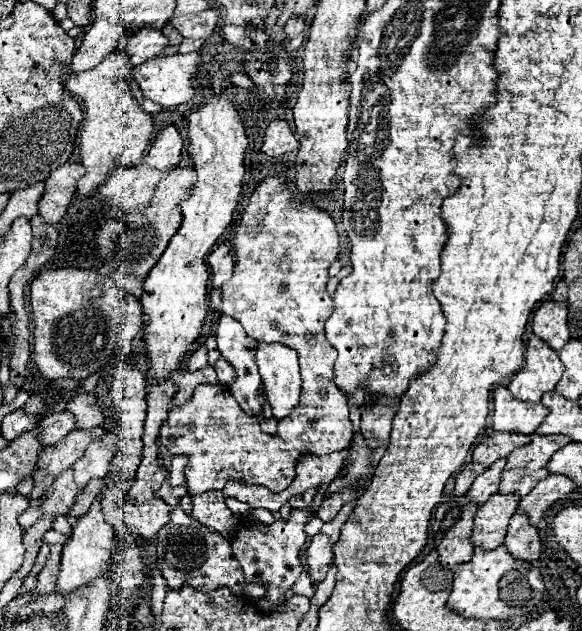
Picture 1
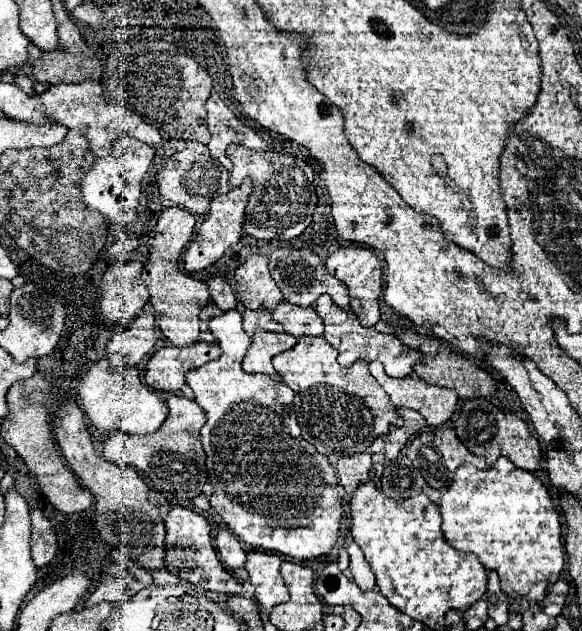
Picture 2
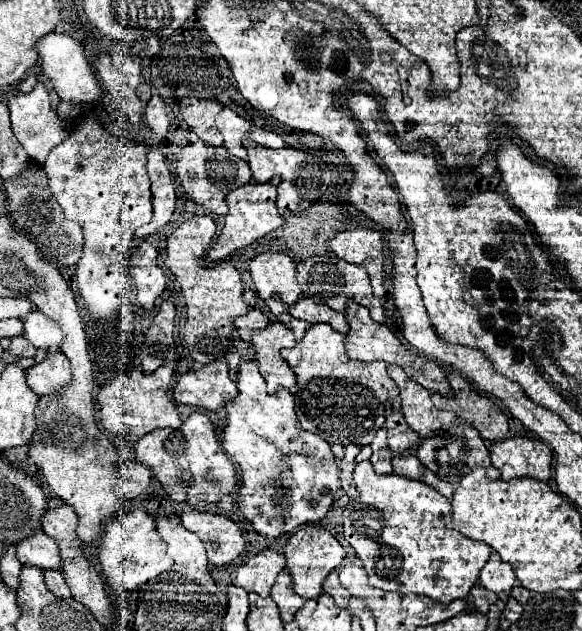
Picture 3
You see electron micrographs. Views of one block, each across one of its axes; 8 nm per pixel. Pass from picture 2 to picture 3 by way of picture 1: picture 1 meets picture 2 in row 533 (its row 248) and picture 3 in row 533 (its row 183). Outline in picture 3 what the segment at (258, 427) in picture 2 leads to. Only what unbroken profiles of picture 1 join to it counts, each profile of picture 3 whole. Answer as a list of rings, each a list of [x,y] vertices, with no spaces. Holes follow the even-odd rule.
[[[254,362],[242,364],[238,368],[238,390],[240,394],[226,404],[228,424],[224,428],[222,446],[242,474],[242,488],[238,490],[242,514],[252,522],[256,532],[268,538],[280,538],[294,532],[302,524],[322,520],[334,502],[336,490],[340,488],[340,472],[330,444],[326,444],[326,440],[320,436],[306,432],[298,424],[294,398],[286,388],[280,388],[276,394],[266,392],[266,380]]]

